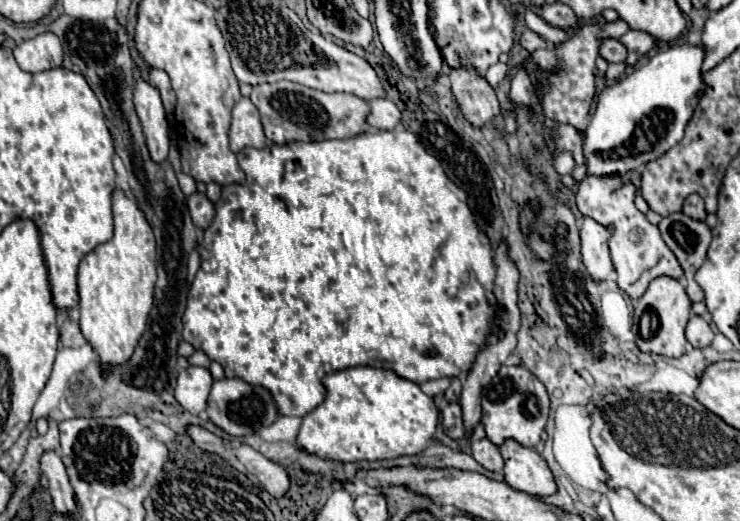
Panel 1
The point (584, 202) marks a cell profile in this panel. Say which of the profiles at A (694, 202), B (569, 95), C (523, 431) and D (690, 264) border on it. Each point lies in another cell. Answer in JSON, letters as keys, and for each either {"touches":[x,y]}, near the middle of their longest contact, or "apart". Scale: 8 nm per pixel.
{"A":"apart","B":"apart","C":"apart","D":{"touches":[671,251]}}

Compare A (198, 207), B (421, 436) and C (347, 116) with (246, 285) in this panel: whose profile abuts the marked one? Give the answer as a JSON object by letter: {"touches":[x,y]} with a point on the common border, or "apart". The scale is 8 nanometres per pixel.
{"A":{"touches":[212,219]},"B":{"touches":[352,367]},"C":{"touches":[319,140]}}

